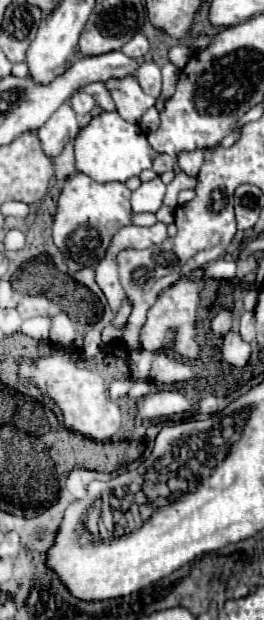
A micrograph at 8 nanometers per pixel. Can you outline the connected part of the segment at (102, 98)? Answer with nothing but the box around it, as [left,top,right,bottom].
[83,82,115,112]

